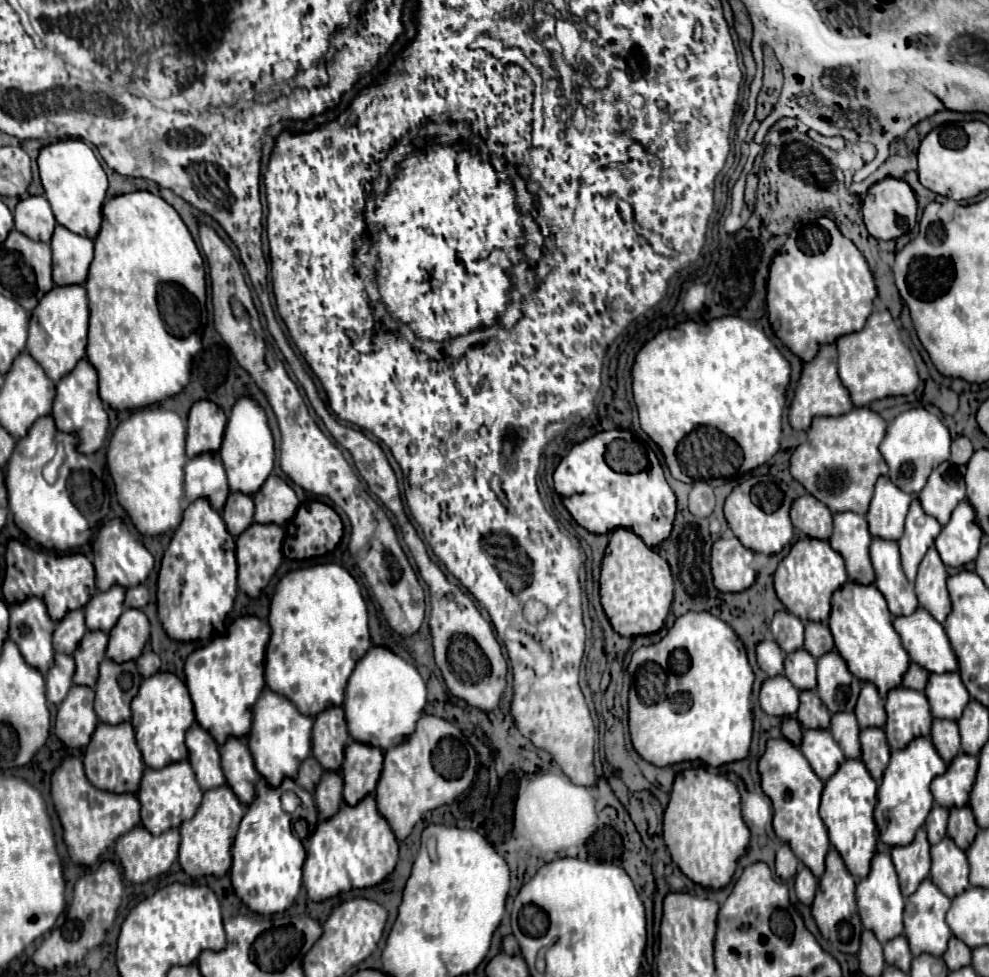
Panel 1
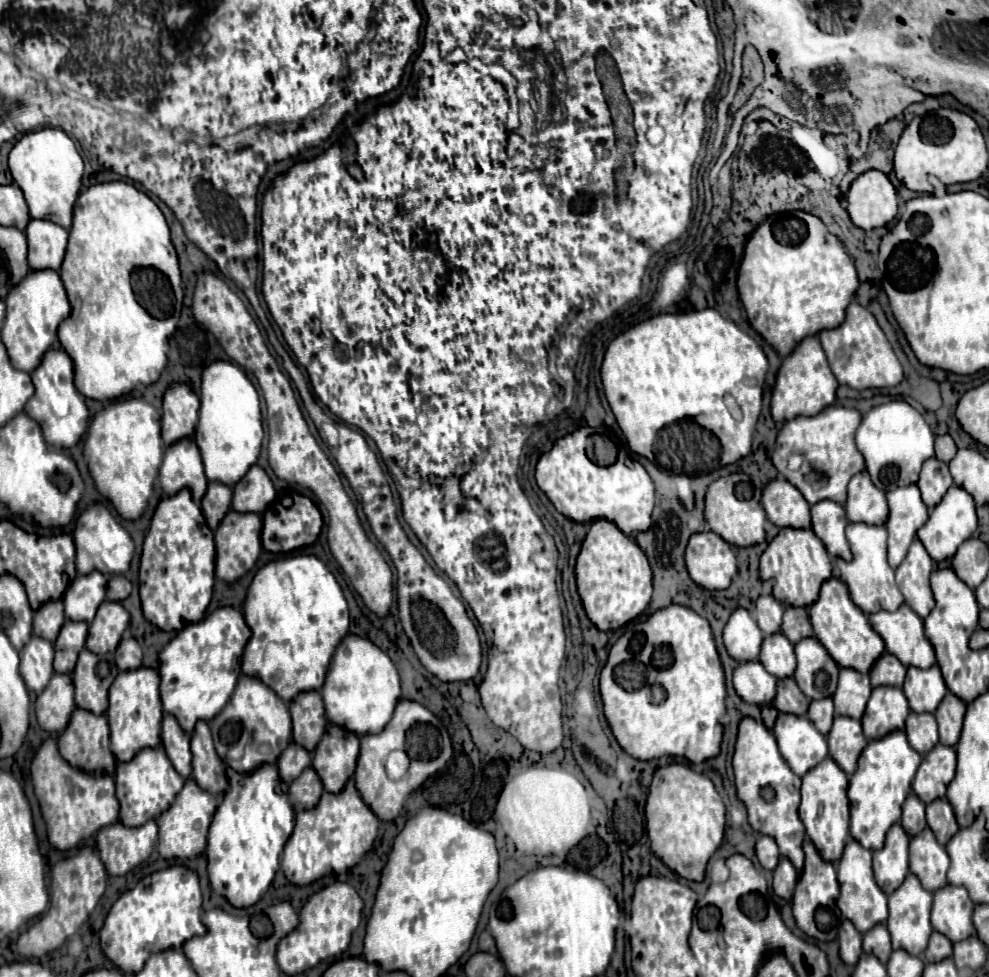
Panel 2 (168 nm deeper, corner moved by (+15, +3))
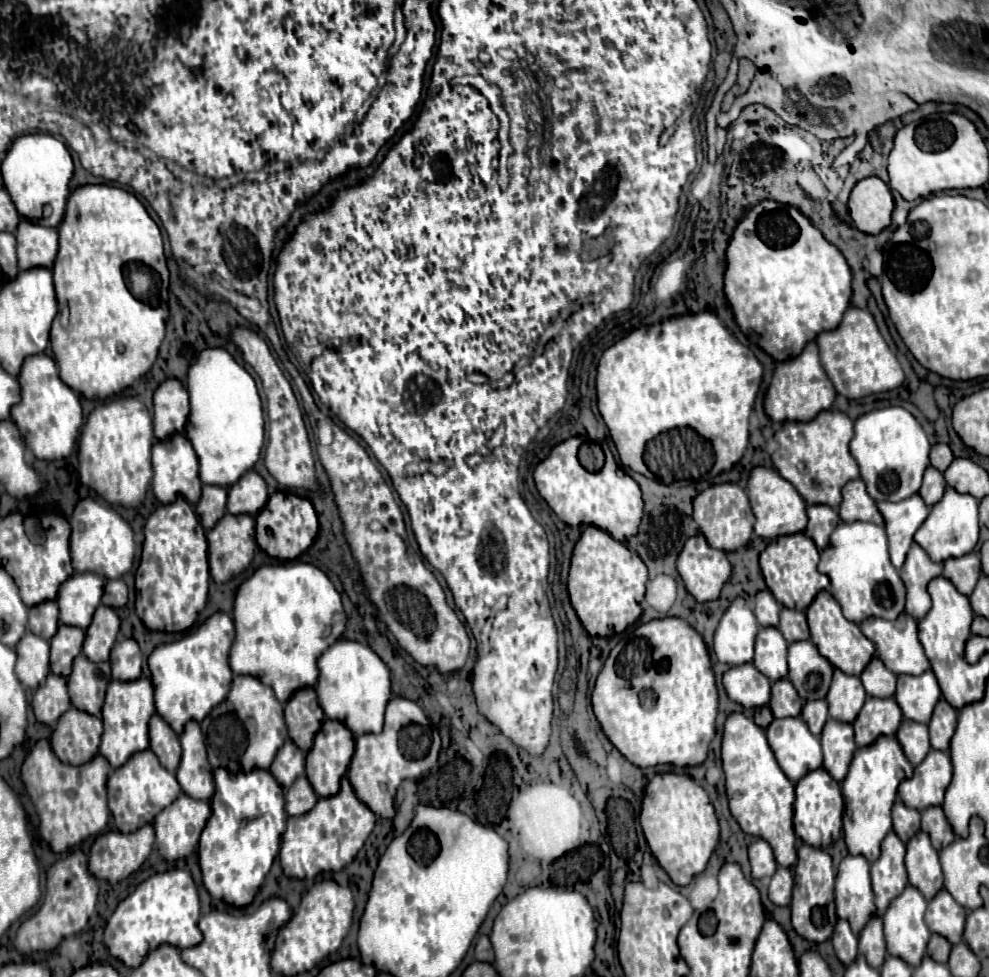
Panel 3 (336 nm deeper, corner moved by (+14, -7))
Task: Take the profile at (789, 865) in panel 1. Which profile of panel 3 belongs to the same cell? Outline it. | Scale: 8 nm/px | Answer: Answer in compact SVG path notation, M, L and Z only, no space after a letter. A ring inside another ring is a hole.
M757 838L749 846L749 862L751 862L751 876L753 878L763 878L763 876L773 876L777 870L777 862L773 856L771 846Z

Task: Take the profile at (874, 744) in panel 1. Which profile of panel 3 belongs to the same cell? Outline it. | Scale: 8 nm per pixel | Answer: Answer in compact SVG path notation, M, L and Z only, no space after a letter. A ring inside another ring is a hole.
M829 718L829 722L825 722L825 734L821 734L821 748L823 748L823 768L833 778L837 778L837 782L841 782L849 770L853 752L857 750L853 726Z

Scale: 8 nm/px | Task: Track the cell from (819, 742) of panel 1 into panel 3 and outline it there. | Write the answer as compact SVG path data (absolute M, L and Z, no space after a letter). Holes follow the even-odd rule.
M775 718L765 728L767 742L785 772L793 782L803 778L807 772L821 768L823 752L819 738L809 734L805 722L797 718Z

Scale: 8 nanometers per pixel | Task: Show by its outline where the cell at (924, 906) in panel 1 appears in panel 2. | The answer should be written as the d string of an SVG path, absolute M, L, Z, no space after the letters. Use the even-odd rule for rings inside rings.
M908 874L906 880L904 880L904 884L892 896L888 896L890 916L886 920L886 926L890 930L892 948L894 950L902 948L902 950L906 950L912 956L920 956L926 950L928 938L932 934L930 908L932 908L932 894L922 888L922 884L918 882L918 878L914 874Z

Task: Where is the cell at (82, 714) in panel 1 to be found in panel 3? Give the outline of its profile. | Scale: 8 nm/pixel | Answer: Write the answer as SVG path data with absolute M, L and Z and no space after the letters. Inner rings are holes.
M49 674L45 682L35 690L31 706L39 722L49 726L55 724L61 718L61 714L71 708L65 678L57 674Z

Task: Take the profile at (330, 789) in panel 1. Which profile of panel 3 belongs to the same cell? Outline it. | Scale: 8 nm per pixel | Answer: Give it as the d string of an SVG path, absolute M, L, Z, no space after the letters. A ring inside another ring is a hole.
M305 776L297 778L293 786L285 794L285 810L289 816L299 816L309 812L317 802L317 794L313 792L309 780Z

